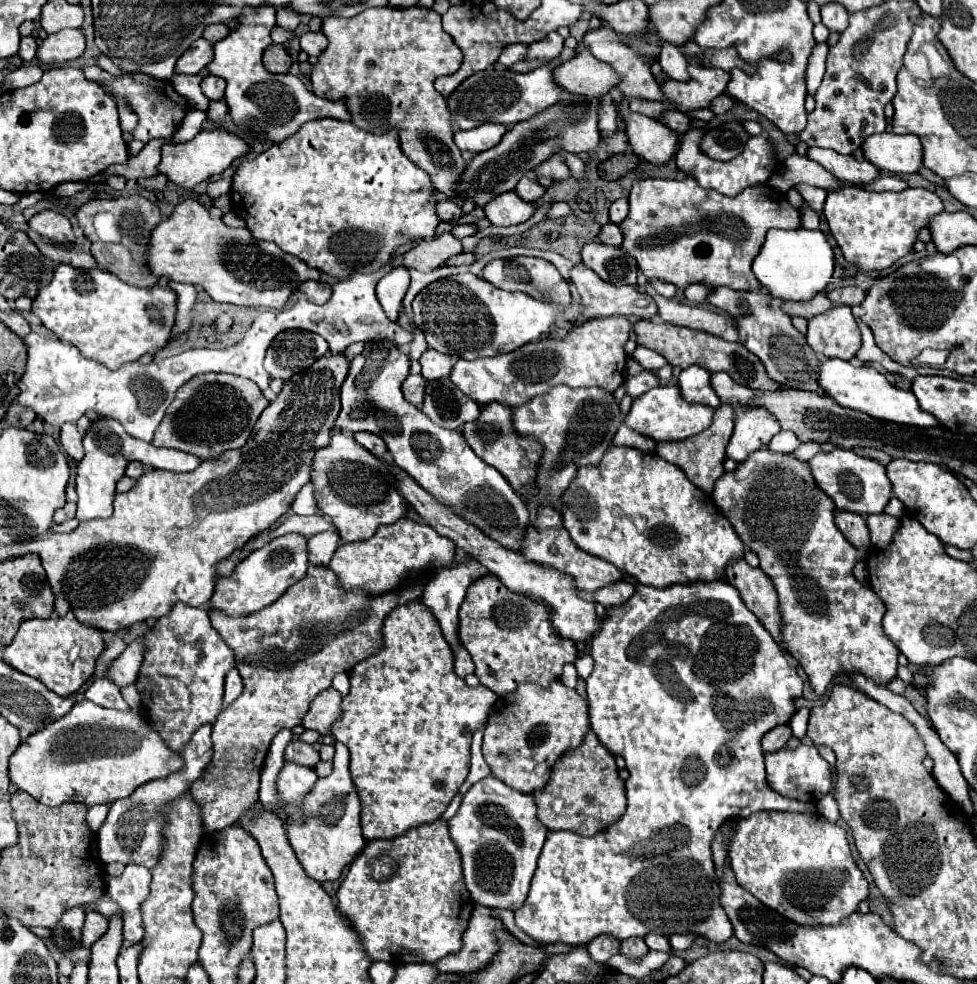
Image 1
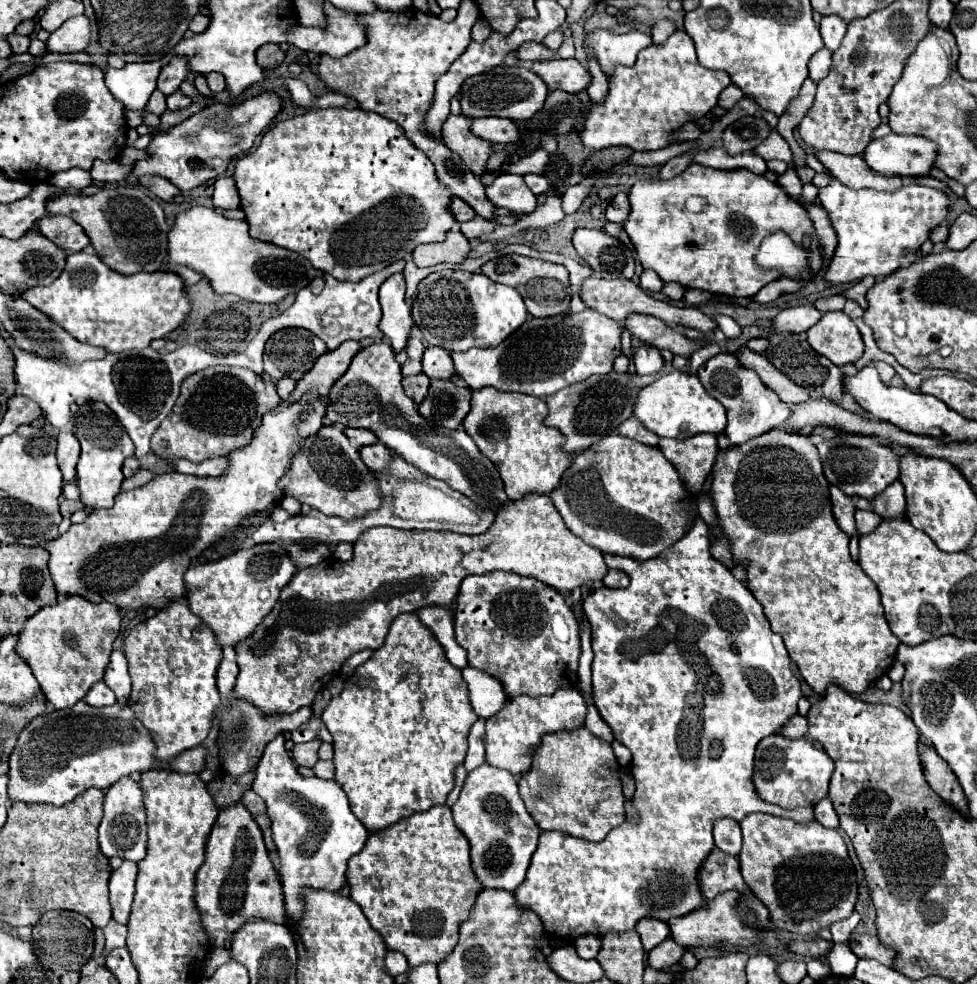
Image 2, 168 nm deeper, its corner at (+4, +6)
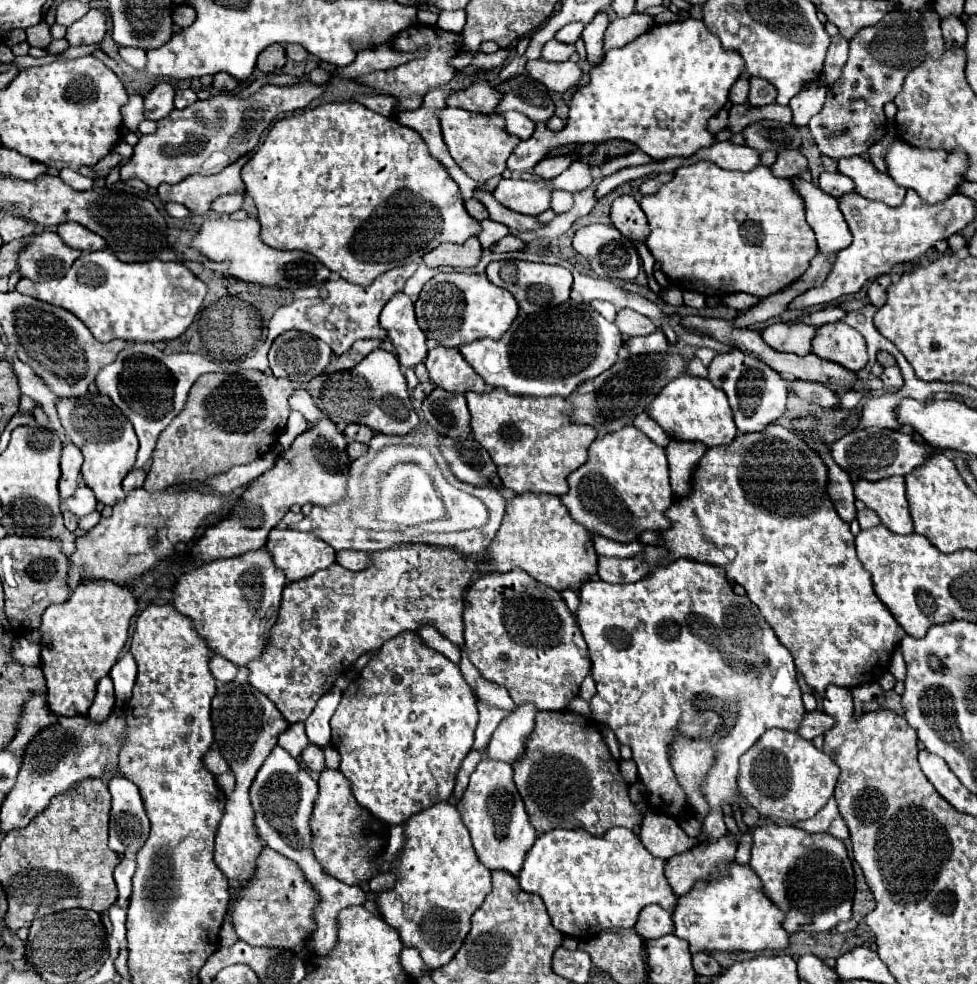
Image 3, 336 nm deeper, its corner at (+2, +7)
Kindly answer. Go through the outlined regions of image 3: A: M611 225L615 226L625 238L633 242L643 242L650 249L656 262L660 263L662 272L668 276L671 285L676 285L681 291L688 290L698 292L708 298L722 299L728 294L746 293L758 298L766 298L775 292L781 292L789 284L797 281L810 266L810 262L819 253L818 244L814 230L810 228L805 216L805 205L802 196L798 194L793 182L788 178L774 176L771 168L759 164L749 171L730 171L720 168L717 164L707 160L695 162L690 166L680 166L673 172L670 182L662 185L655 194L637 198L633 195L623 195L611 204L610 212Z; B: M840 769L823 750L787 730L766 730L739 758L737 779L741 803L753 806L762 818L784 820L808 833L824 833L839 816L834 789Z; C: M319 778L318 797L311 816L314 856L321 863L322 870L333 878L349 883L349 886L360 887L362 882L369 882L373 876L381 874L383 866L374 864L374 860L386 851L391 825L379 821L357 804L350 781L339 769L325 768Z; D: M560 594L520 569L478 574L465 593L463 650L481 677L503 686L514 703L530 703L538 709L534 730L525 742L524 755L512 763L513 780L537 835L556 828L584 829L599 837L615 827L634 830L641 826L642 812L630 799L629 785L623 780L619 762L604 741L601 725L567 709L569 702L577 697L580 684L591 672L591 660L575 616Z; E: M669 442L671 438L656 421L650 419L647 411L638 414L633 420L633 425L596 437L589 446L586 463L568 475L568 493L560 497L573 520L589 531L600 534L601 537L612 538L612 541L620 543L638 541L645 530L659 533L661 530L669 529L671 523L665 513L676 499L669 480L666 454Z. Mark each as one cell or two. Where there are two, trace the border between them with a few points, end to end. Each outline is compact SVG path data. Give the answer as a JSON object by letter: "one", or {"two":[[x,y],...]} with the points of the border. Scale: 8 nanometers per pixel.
{"A":{"two":[[639,198],[639,205],[650,230],[645,242]]},"B":{"two":[[832,796],[817,813],[807,819],[798,820],[794,824]]},"C":"one","D":{"two":[[566,709],[552,710],[538,711]]},"E":{"two":[[633,425],[649,438],[665,449]]}}

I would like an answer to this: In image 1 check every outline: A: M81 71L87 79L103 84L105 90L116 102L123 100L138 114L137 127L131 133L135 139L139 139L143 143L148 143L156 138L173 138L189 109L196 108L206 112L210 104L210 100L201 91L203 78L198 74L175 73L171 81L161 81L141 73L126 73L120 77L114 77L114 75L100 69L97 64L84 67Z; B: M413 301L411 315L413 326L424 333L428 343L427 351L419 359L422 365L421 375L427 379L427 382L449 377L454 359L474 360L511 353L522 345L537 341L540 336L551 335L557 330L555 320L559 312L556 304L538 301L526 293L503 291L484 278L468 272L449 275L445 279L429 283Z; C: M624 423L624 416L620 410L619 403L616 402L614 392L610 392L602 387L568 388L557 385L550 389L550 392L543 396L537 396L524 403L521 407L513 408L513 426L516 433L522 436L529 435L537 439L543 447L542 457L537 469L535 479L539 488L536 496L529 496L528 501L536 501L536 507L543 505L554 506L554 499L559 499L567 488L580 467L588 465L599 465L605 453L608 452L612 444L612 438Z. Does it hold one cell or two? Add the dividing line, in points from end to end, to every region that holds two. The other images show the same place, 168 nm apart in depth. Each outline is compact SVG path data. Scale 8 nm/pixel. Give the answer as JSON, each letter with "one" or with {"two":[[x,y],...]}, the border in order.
{"A":{"two":[[171,81],[173,88],[187,100],[191,107]]},"B":{"two":[[428,348],[446,352],[454,358]]},"C":"one"}

